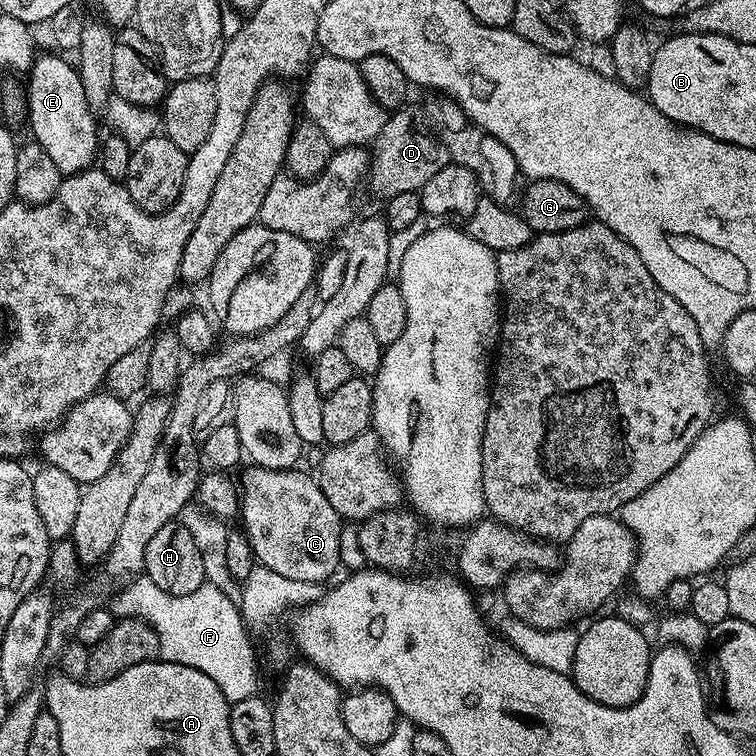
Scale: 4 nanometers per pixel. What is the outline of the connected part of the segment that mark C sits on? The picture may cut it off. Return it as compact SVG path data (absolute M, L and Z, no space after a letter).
M248 466L244 477L238 480L242 489L240 498L239 519L244 519L242 531L248 535L250 546L254 550L257 561L264 567L269 567L285 578L297 582L323 585L341 567L339 556L339 540L342 531L342 518L330 506L330 498L322 494L320 481L315 475L307 476L296 468L282 470L266 470Z

